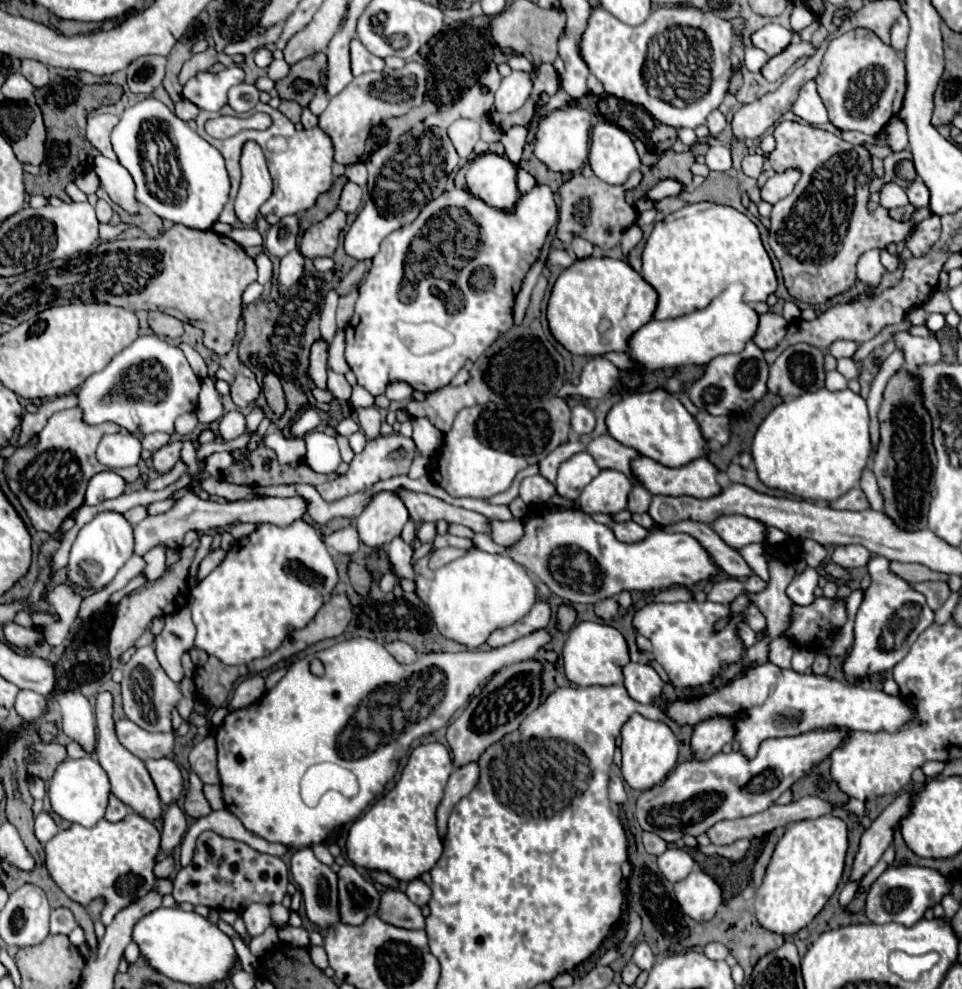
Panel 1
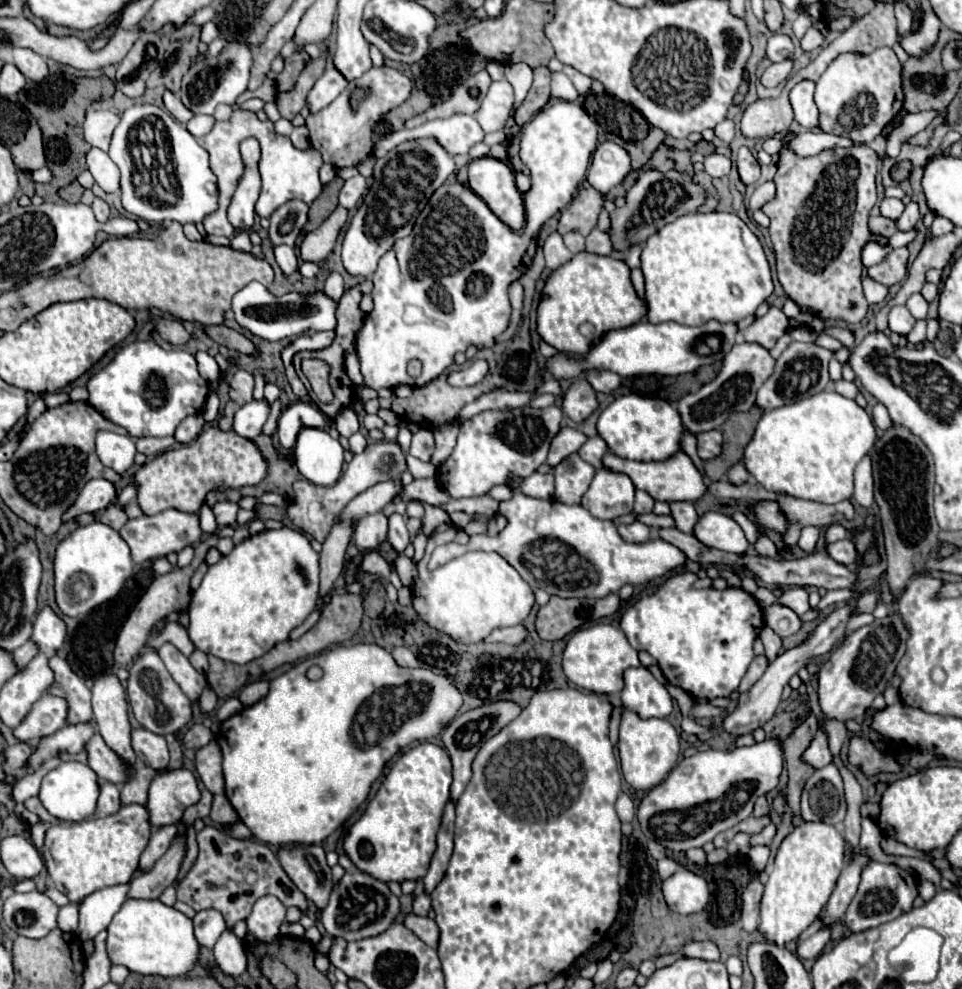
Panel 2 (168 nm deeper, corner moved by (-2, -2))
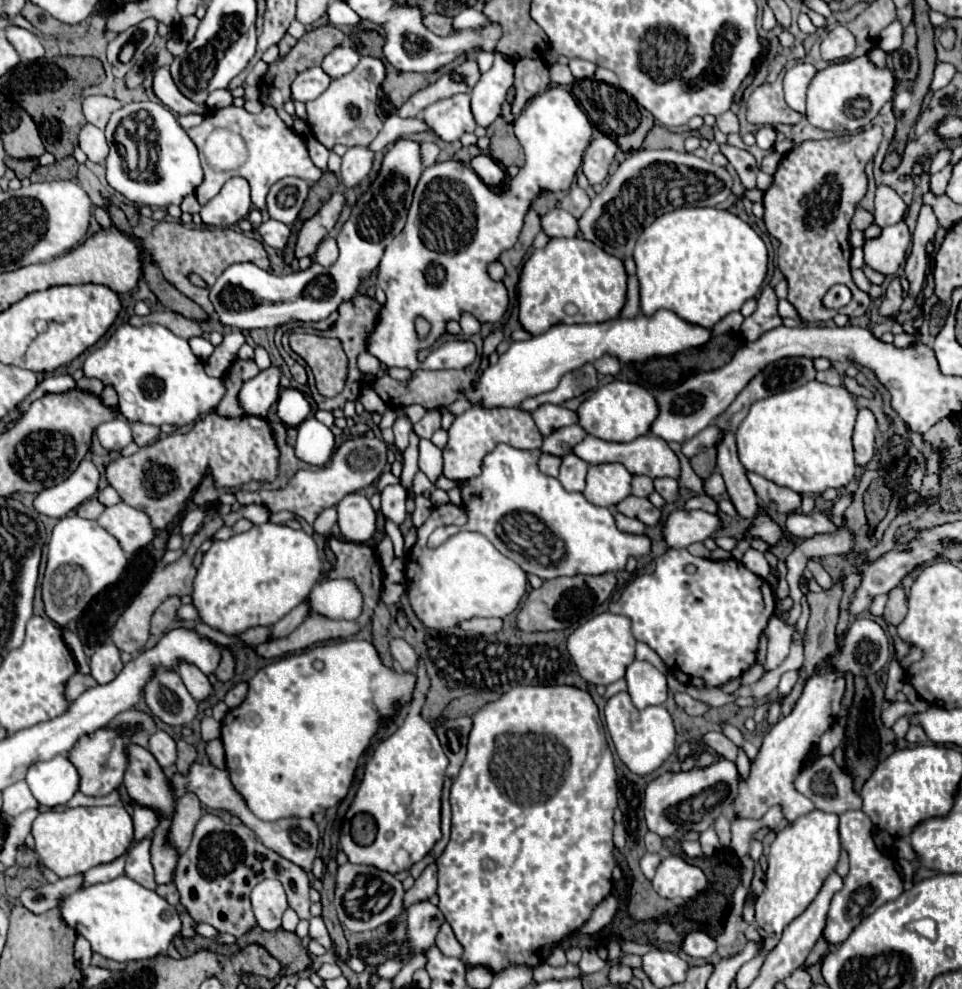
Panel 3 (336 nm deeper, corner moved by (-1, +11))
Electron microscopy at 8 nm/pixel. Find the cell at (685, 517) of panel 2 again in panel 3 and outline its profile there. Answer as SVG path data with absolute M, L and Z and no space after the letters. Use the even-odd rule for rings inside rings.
M657 478L655 480L655 490L667 500L667 502L673 502L677 498L677 492L679 492L679 484L675 478Z

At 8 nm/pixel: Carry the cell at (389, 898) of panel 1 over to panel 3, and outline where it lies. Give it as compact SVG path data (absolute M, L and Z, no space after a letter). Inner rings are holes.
M445 926L439 936L437 936L437 948L445 954L445 956L453 956L453 958L461 958L461 944L457 942L453 930L449 926Z

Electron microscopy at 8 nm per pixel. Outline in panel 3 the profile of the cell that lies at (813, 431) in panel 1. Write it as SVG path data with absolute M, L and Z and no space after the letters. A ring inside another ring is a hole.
M817 380L797 390L757 400L737 428L741 464L745 470L799 494L821 494L827 488L843 488L855 474L851 444L855 418L857 404L853 396L843 386L829 386Z

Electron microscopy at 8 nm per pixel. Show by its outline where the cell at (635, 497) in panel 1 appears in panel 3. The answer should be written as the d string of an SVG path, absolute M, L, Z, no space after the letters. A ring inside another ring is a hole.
M633 476L631 488L633 488L633 494L635 496L647 498L653 492L653 480L649 476Z

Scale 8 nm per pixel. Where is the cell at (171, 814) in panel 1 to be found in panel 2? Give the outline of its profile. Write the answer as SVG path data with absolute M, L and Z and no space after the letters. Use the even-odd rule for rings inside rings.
M156 827L152 831L148 847L144 849L144 853L140 857L140 869L148 871L154 865L154 861L160 859L168 851L174 837L176 837L176 827Z

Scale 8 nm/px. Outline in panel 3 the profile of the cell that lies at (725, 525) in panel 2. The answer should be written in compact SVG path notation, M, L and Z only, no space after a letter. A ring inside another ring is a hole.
M673 510L661 522L661 534L669 548L687 548L693 542L703 542L721 528L721 520L705 510Z

